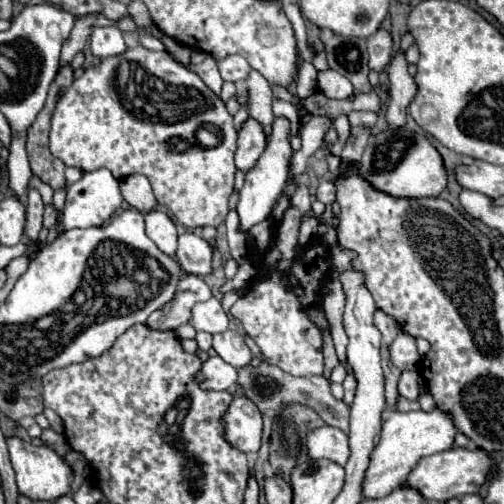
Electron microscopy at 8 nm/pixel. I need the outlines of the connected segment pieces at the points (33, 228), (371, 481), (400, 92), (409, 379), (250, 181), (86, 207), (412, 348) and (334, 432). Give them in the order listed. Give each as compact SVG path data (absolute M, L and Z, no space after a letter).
M37 189L27 191L27 225L25 225L25 235L27 239L37 239L39 231L43 227L43 201Z
M435 407L433 411L419 409L419 411L407 411L407 413L401 413L397 409L385 409L381 439L379 439L379 445L373 449L373 455L365 473L363 495L379 499L399 489L401 485L405 485L409 473L415 469L421 457L451 449L451 445L455 443L455 435L457 435L457 425L451 413L441 411L439 407Z
M397 51L393 61L389 63L389 107L387 107L387 123L393 127L405 125L405 113L407 105L411 103L417 85L415 79L407 71L409 63L405 59L403 51Z
M401 373L399 383L397 383L397 391L401 397L407 399L417 399L419 397L419 385L417 385L417 373Z
M275 117L273 131L267 137L265 151L257 159L255 167L245 175L245 185L239 191L239 203L237 203L237 213L239 213L239 219L241 219L241 229L243 231L249 231L249 227L267 219L273 211L273 205L281 197L281 191L283 191L285 181L287 181L289 159L293 155L293 149L289 145L289 127L291 127L291 123L289 123L287 117Z
M97 169L85 173L77 183L67 187L67 203L63 207L63 229L73 227L97 227L103 225L123 203L123 195L119 191L119 181L113 177L109 169Z
M399 331L399 335L395 337L395 341L391 343L389 347L391 351L391 361L397 369L413 369L417 371L417 365L419 365L419 351L417 351L417 343L415 343L415 337L411 337L409 333L405 331Z
M317 427L309 433L309 457L311 459L333 459L339 465L345 465L349 459L347 435L337 427Z

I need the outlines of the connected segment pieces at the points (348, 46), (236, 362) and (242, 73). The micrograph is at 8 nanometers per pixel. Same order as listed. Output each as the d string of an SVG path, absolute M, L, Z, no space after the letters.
M327 29L319 31L319 39L325 47L323 51L327 55L329 67L345 75L359 93L371 91L371 85L367 81L369 67L367 67L365 41L357 37L341 37Z
M225 331L219 335L213 335L213 349L217 351L217 355L221 355L221 359L225 359L229 365L243 369L247 365L251 365L253 355L249 351L249 347L245 345L243 337L235 331Z
M229 55L221 61L217 61L217 65L219 65L219 73L221 73L223 81L233 81L233 83L247 79L247 75L251 71L247 59L243 59L241 55Z

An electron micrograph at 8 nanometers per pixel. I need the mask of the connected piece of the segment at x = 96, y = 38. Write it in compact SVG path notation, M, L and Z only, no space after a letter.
M95 27L91 33L91 51L97 57L115 57L125 51L123 33L117 27Z

